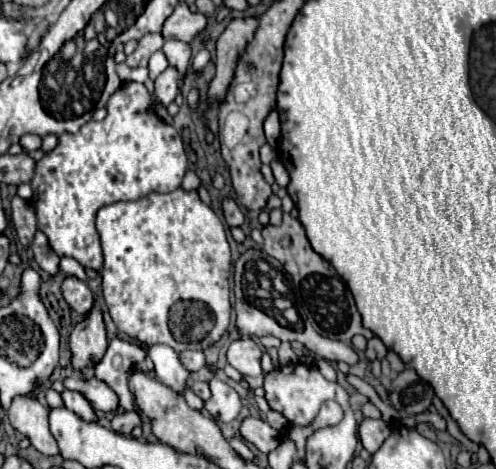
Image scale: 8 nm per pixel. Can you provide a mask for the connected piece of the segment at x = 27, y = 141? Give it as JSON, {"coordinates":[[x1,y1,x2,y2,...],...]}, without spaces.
{"coordinates":[[26,134,20,138,20,144,22,144,22,148,26,148,26,152,34,152,42,146,42,138,36,134]]}

